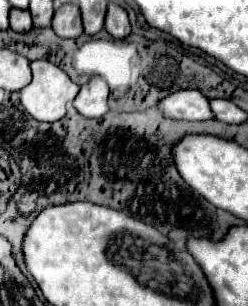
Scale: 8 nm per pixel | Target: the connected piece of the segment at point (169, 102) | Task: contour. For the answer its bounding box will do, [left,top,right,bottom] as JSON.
[157,88,213,120]

